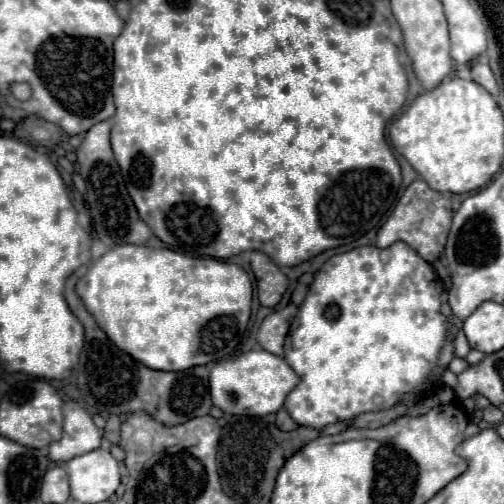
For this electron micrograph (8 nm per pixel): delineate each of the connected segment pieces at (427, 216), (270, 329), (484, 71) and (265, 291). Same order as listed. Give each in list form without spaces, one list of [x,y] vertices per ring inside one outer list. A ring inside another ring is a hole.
[[[415,180],[407,186],[405,194],[401,196],[399,204],[395,206],[393,214],[387,218],[387,222],[377,232],[377,246],[387,248],[397,240],[407,242],[423,260],[435,262],[437,256],[443,252],[443,244],[447,240],[447,232],[451,226],[451,202],[441,192],[431,190],[423,180]]]
[[[289,304],[283,310],[269,314],[257,332],[257,342],[261,344],[261,348],[267,348],[267,352],[283,354],[283,340],[289,332],[289,322],[295,318],[295,314],[297,314],[295,304]]]
[[[473,64],[471,66],[471,78],[481,84],[489,94],[495,96],[495,92],[499,92],[497,88],[497,82],[495,82],[495,76],[491,72],[491,68],[487,64]]]
[[[263,252],[251,254],[251,268],[257,278],[257,296],[261,306],[273,308],[275,304],[279,304],[281,296],[289,286],[287,276],[281,274],[281,270]]]

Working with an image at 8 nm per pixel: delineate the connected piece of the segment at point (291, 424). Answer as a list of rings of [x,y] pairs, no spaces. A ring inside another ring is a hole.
[[[281,408],[281,410],[277,412],[277,426],[279,426],[281,430],[295,430],[295,428],[297,428],[297,422],[289,416],[289,412],[287,412],[285,408]]]

